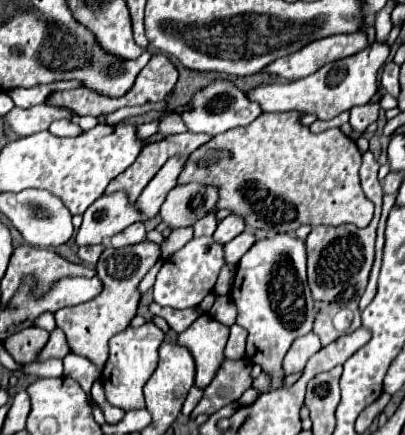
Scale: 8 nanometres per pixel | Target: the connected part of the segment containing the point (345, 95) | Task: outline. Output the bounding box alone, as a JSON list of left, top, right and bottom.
[247,43,389,119]

